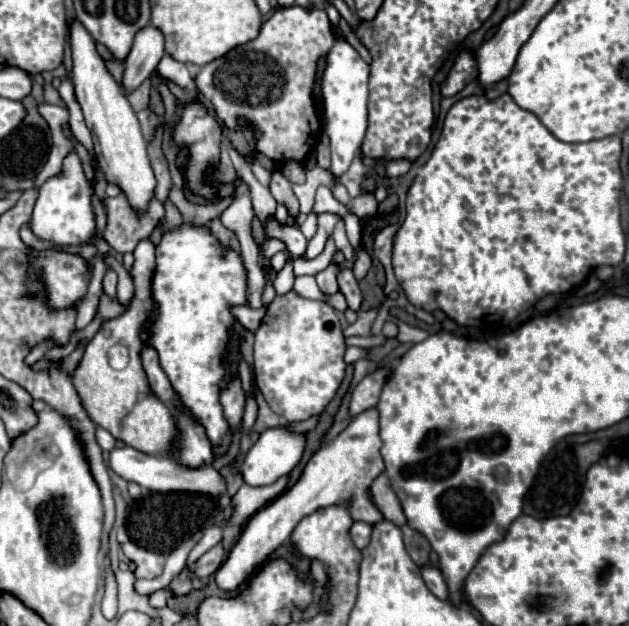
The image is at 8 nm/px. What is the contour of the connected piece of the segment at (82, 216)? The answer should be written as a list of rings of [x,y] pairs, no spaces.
[[[71,152],[63,162],[61,176],[51,176],[39,186],[39,198],[31,218],[31,230],[37,238],[51,240],[53,244],[87,244],[95,234],[95,216],[91,208],[91,186],[83,174],[81,160]]]

